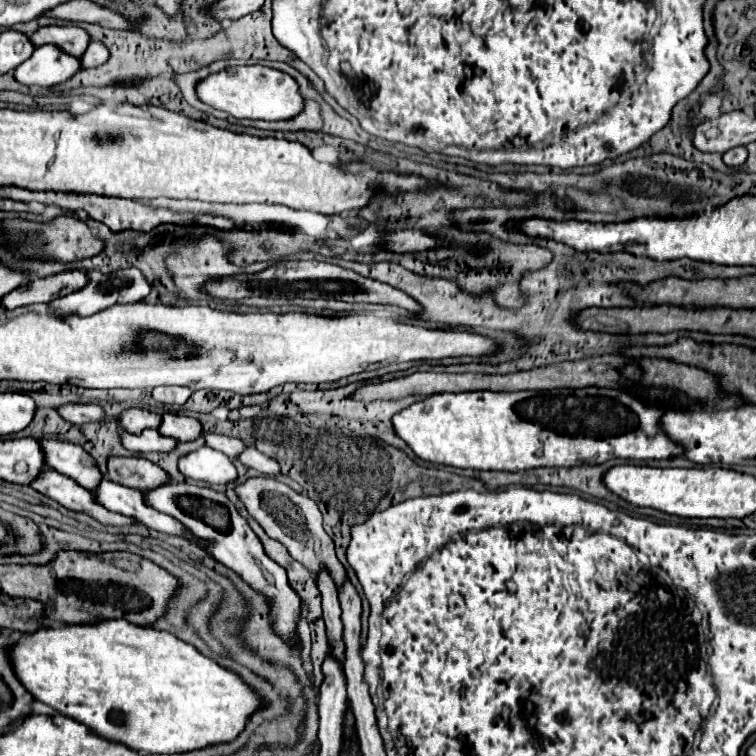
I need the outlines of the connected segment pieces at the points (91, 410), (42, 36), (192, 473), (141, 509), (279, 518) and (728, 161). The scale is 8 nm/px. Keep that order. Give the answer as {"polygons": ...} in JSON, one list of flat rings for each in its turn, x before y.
{"polygons":[[[64,404,58,408,58,414,72,424,84,424,104,418,104,410,98,404]],[[42,26,30,36,30,42,34,48,54,44,62,52,80,58,84,54,84,48,90,44,90,36,78,26]],[[202,446,178,460,178,470,192,480,206,484,226,484,236,480,236,468,222,452]],[[102,478,102,482,98,484,98,488,92,494,100,506,104,506,112,512,134,518,136,522,140,522,148,528,154,528,154,530,160,530,166,534,174,534,174,536,182,536,198,546,204,546,204,542,192,540,192,536,182,532,180,524,176,524,176,520,172,520,172,516,148,508,140,496,140,490,136,490,136,488,124,488,122,484,116,484,108,478]],[[272,476,248,478,246,482,238,484,234,488,234,492,242,500,242,504,246,506,248,514,264,528,264,532,270,538,282,542,288,548,292,558,300,560,314,574,316,574,316,568,320,568,320,564,324,564,332,572,332,578,334,578,336,586,340,582,344,582,346,570,338,562,338,558,334,554,332,538,324,532,324,528,322,528,322,514,320,514,316,502,312,498,294,492,290,486,278,482]],[[740,146,740,148,732,148,732,150,728,150,728,152,724,154,724,164,736,168,736,166,742,166,742,164,746,162,746,158,748,158,746,148,742,148,742,146]]]}

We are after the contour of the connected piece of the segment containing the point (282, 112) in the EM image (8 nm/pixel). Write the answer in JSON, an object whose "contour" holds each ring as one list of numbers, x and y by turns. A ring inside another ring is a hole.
{"contour":[[236,66,226,68,218,74,210,74,196,86,196,92,202,102,210,104,216,110,224,110,234,118,248,120,290,120,304,110,304,96,298,90,298,82,266,66]]}

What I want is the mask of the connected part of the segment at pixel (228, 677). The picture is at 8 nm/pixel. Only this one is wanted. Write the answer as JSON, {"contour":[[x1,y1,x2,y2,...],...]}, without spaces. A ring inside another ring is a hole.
{"contour":[[124,620,96,624,96,628,46,628,34,636,20,636,12,646,16,676,28,692,88,728,98,736,130,746,140,754,180,754,226,744,240,736,248,718,266,706,258,692,234,670,216,664,192,644,156,628,136,628]]}

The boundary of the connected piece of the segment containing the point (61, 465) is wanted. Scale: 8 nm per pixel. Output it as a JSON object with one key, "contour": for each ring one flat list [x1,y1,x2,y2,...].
{"contour":[[38,440,44,452,44,464,68,478,72,478,82,488,92,488,96,480,100,480,100,470,88,452,82,446,62,440]]}

